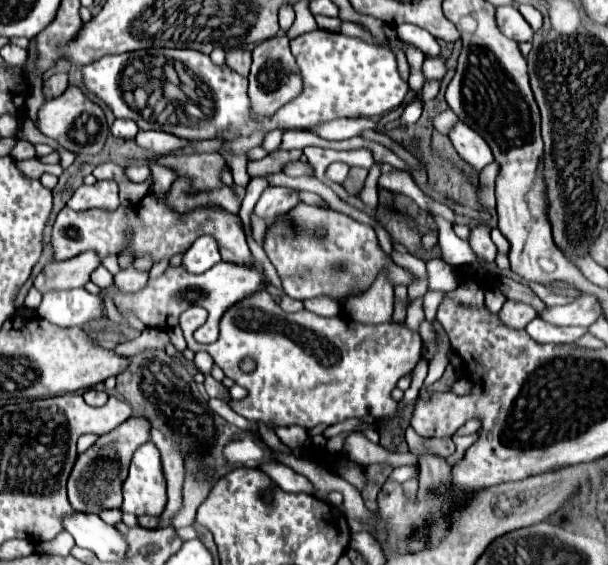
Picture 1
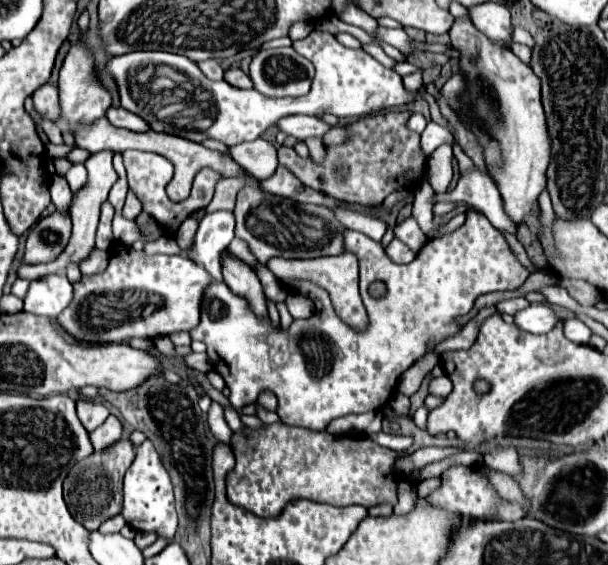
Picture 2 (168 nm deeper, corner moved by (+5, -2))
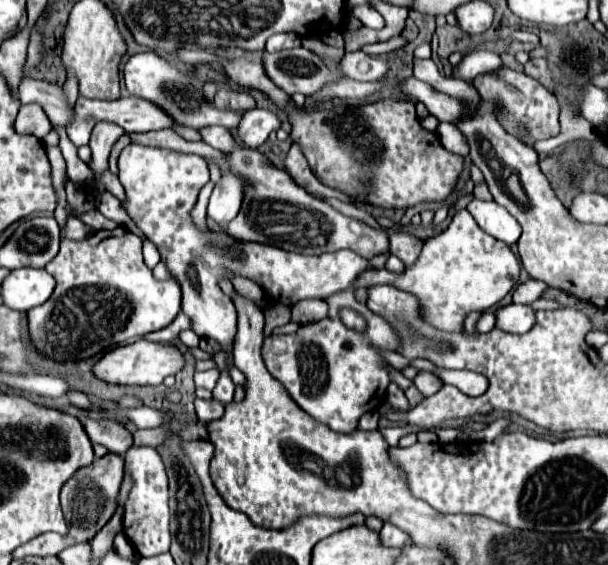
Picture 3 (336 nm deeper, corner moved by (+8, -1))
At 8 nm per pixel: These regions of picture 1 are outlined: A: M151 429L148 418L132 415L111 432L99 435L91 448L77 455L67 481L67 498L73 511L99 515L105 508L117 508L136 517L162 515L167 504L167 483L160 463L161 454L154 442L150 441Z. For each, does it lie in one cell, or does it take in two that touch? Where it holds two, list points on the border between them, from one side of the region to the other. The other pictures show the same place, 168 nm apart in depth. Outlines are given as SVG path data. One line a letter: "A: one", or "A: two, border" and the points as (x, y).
A: two, border (149, 441), (145, 441), (131, 457), (127, 476), (121, 486), (121, 508)

